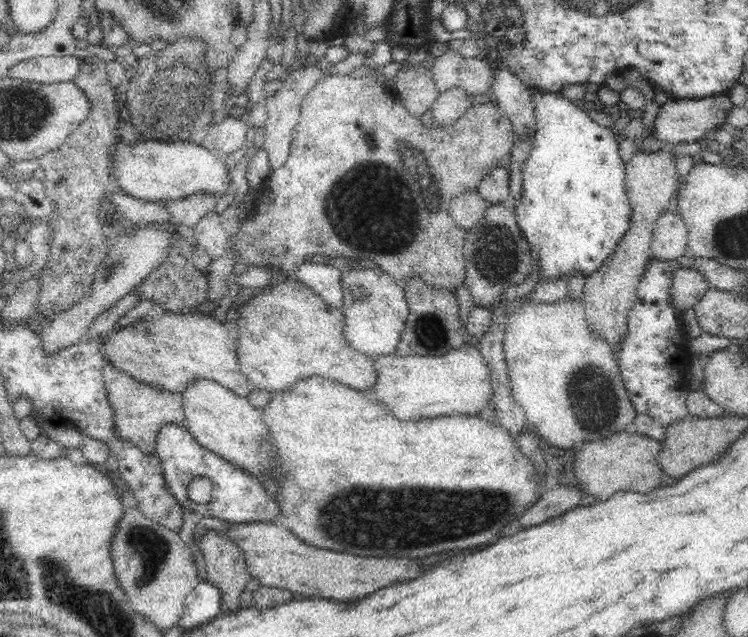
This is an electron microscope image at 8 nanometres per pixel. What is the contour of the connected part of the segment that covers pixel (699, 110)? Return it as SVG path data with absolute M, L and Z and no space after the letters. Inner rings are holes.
M715 94L701 99L670 98L659 108L659 112L652 124L651 136L665 146L676 143L689 143L710 137L718 124L726 120L726 114L732 103L727 94Z

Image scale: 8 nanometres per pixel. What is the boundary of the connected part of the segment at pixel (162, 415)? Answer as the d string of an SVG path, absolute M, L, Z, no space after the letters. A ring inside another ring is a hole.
M103 359L102 378L108 404L114 413L114 424L126 442L142 453L153 455L156 436L164 424L170 424L170 422L181 424L181 426L184 424L182 395L140 383L128 373L112 365L108 359Z

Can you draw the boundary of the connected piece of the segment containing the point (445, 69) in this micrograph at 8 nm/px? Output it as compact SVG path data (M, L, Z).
M450 47L445 55L434 60L431 73L440 95L457 87L469 97L488 91L494 78L493 71L492 63L482 61L482 56L467 60Z

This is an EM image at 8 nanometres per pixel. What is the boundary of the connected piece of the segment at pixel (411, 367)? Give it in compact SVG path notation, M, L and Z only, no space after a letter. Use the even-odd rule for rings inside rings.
M463 344L446 356L394 356L374 357L378 380L367 393L375 402L386 405L403 421L412 422L464 415L477 417L493 400L492 370L488 369L484 355L472 344Z

